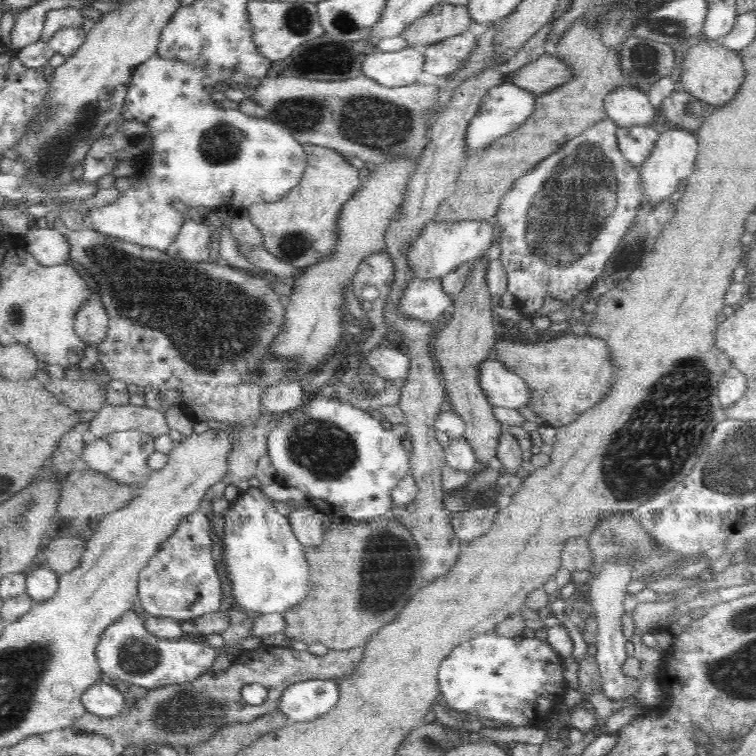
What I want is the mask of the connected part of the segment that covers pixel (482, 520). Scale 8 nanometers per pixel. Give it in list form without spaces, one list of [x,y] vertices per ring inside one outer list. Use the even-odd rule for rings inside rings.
[[[494,506],[476,507],[467,511],[457,512],[452,515],[450,525],[456,531],[456,537],[467,544],[490,530],[498,510],[499,508]]]

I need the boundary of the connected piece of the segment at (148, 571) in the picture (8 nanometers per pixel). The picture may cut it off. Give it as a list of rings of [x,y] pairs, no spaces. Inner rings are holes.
[[[201,510],[190,513],[142,569],[137,595],[145,614],[183,622],[224,609],[208,524],[208,517]]]

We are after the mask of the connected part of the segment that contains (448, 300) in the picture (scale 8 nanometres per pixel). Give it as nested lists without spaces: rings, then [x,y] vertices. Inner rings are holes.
[[[414,277],[400,296],[396,311],[412,319],[441,323],[444,310],[452,309],[454,296],[444,292],[441,279]]]

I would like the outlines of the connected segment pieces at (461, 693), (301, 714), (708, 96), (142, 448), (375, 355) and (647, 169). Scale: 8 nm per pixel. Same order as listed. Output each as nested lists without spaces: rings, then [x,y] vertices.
[[[486,633],[461,642],[442,659],[438,684],[454,710],[490,718],[506,728],[536,727],[547,720],[551,706],[559,705],[568,689],[563,659],[548,641]]]
[[[306,679],[288,686],[277,710],[288,717],[288,723],[301,723],[326,714],[338,702],[336,680]]]
[[[702,40],[691,46],[683,52],[681,61],[681,89],[714,107],[724,106],[726,102],[730,102],[747,76],[739,51],[730,50],[717,40]]]
[[[124,430],[112,432],[112,434],[102,438],[89,439],[81,460],[83,467],[104,474],[110,480],[125,486],[137,487],[138,485],[140,487],[140,482],[152,473],[147,460],[154,452],[155,439],[150,434],[140,430]]]
[[[386,343],[374,347],[364,359],[368,362],[368,366],[374,368],[377,374],[386,380],[404,379],[411,365],[404,348],[389,347]]]
[[[678,127],[663,132],[656,141],[648,158],[640,166],[640,175],[642,175],[642,202],[640,202],[639,208],[642,208],[644,205],[657,205],[664,199],[670,198],[673,194],[680,193],[686,178],[693,171],[697,154],[698,137],[696,132],[679,129]]]

